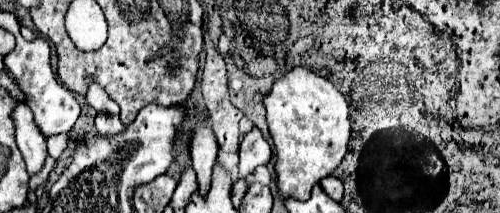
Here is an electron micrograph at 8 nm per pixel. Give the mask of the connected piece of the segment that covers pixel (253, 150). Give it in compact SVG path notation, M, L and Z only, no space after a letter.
M253 126L253 130L249 130L243 136L243 142L239 146L239 178L245 178L257 166L267 164L269 160L271 160L271 146L267 144L259 128Z

